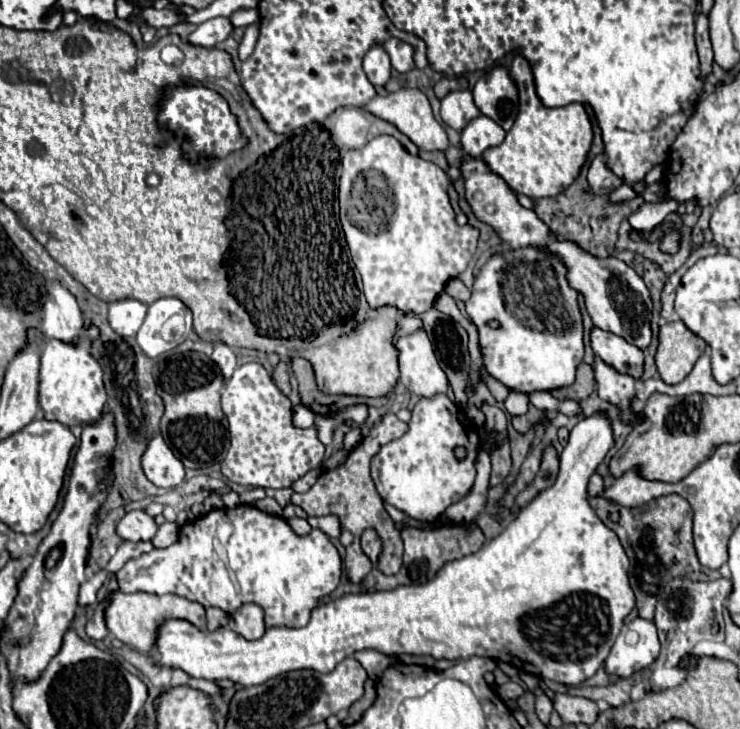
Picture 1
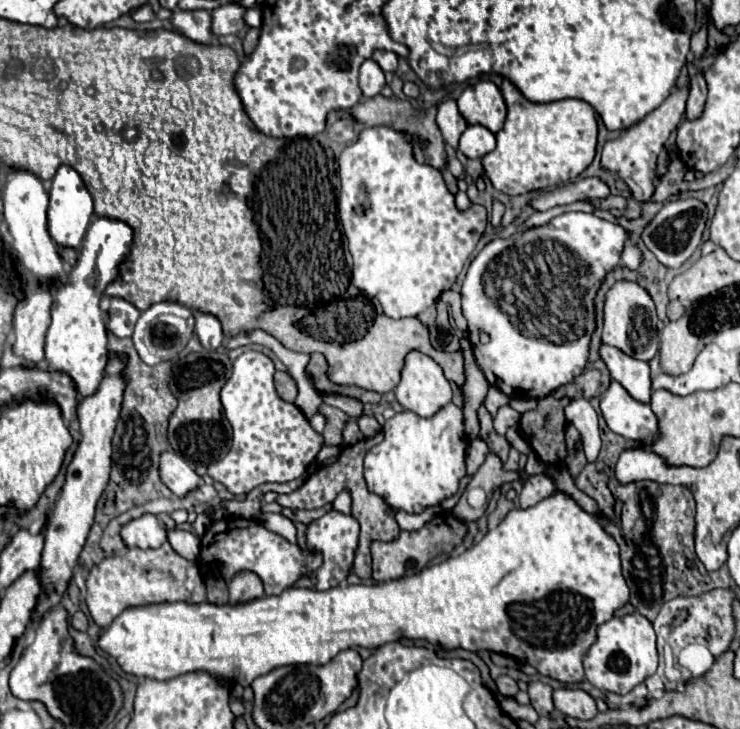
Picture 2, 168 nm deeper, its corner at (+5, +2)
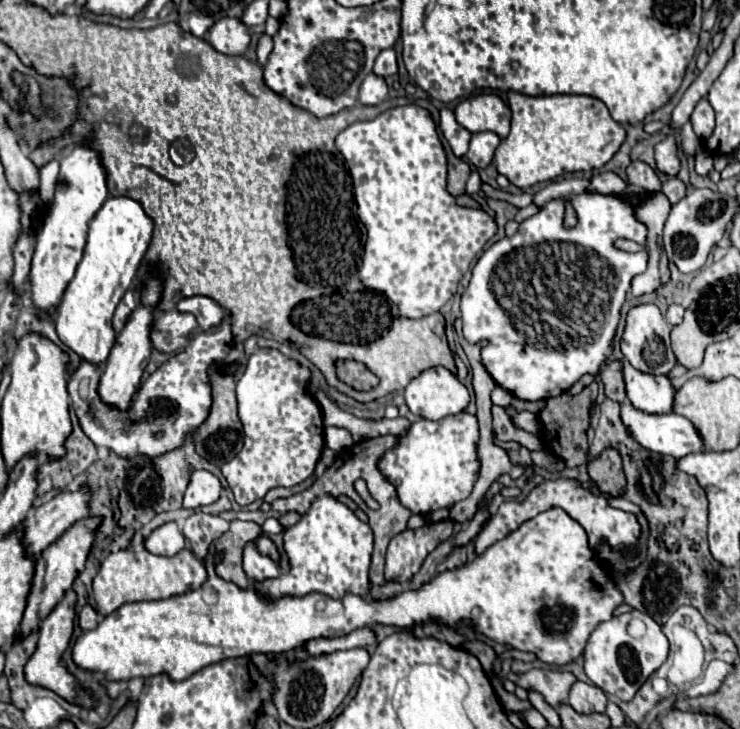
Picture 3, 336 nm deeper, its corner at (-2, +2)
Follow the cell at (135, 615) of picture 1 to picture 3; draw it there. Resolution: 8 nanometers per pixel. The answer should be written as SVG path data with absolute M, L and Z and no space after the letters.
M186 548L180 550L176 556L156 556L148 550L120 550L112 552L100 566L96 578L93 580L93 592L96 610L102 616L112 614L122 604L140 602L140 600L164 600L170 596L186 594L192 588L198 588L206 582L206 568L204 564Z

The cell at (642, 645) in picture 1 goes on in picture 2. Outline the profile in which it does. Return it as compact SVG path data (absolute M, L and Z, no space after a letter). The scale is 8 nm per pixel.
M633 612L621 618L613 616L607 624L599 626L597 640L591 644L583 658L585 680L589 680L595 688L615 694L627 694L637 684L641 684L647 676L655 674L657 670L657 648L655 648L655 630L651 622Z

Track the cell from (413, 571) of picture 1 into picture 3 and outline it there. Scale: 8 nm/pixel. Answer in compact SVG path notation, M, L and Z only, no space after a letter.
M452 520L432 522L418 530L406 528L392 538L386 552L386 580L406 582L410 580L426 560L426 556L442 542L446 542L454 532Z

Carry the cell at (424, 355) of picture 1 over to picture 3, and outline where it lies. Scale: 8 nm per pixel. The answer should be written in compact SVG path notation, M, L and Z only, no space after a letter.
M442 366L428 368L416 376L406 386L404 398L412 414L426 420L442 420L444 416L458 414L470 402L464 384Z

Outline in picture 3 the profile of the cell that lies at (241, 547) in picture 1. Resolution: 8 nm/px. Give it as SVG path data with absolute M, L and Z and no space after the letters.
M260 534L260 536L256 538L256 550L258 550L262 556L272 558L274 562L280 562L280 550L278 550L278 546L276 546L268 536Z

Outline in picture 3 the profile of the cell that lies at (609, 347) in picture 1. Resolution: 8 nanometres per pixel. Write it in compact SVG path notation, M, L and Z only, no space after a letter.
M622 360L628 400L642 412L666 414L672 412L674 388L666 376L654 376L636 370L628 360Z

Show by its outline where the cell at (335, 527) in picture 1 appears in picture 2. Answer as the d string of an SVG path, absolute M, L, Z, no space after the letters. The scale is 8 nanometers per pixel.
M343 491L335 498L335 502L333 502L333 508L335 510L339 510L339 512L343 512L343 514L351 514L351 495L349 491Z

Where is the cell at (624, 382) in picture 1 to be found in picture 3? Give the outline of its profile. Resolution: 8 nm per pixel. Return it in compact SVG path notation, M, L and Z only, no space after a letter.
M624 402L624 404L620 404L620 420L626 426L626 432L640 446L644 446L650 452L668 454L672 458L682 458L690 452L698 452L704 448L698 434L696 434L696 428L690 424L690 420L686 420L684 416L674 414L674 412L670 412L670 414L648 414L648 412L634 408L630 402Z

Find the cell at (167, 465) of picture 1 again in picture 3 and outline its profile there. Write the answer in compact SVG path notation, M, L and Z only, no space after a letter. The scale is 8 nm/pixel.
M194 470L190 474L190 482L184 494L184 508L200 508L206 504L212 504L218 500L218 496L222 494L222 484L220 480L206 472L206 470Z

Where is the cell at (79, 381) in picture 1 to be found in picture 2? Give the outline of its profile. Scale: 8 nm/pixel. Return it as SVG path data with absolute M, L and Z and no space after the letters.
M97 216L89 224L83 244L79 248L79 256L75 266L67 274L67 282L61 284L55 292L55 302L51 308L51 326L47 330L47 342L45 342L45 358L49 360L47 370L63 370L67 372L81 396L91 396L99 388L99 382L103 378L105 366L107 366L107 314L101 310L101 298L105 296L105 288L119 278L119 266L129 256L133 244L133 228L121 220L111 220L107 216Z

